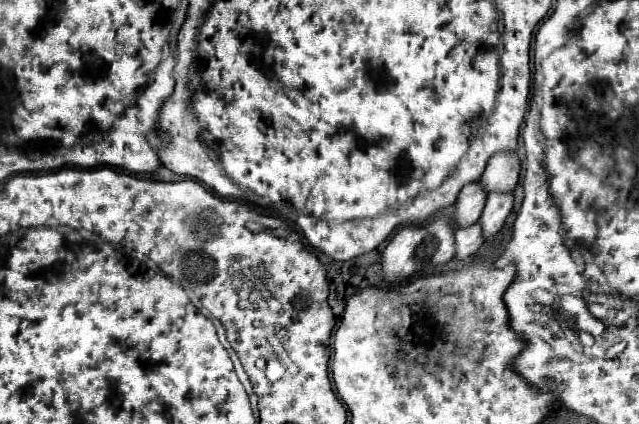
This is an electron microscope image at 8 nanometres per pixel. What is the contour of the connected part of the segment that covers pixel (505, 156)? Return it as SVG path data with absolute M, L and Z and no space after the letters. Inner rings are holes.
M496 152L480 178L486 192L498 190L498 192L512 192L520 178L520 158L518 152Z

